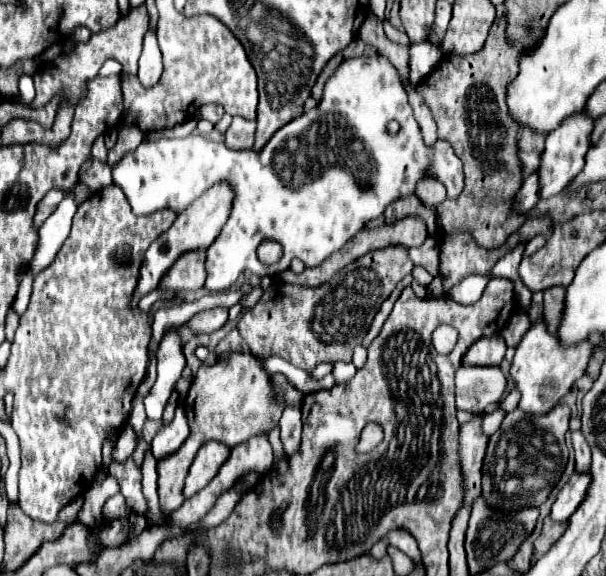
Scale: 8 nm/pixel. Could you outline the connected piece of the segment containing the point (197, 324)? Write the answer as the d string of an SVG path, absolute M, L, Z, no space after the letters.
M213 308L199 312L195 318L191 318L191 328L195 332L215 332L227 322L227 308Z

